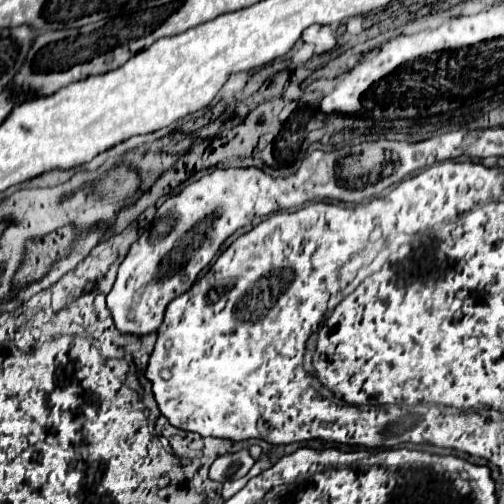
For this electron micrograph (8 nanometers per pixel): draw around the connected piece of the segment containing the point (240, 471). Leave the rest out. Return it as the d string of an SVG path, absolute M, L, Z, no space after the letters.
M239 450L239 452L233 452L233 454L223 454L223 456L219 456L211 464L209 476L211 476L211 480L219 480L219 482L243 478L251 470L253 464L255 464L255 460L251 458L249 450Z

